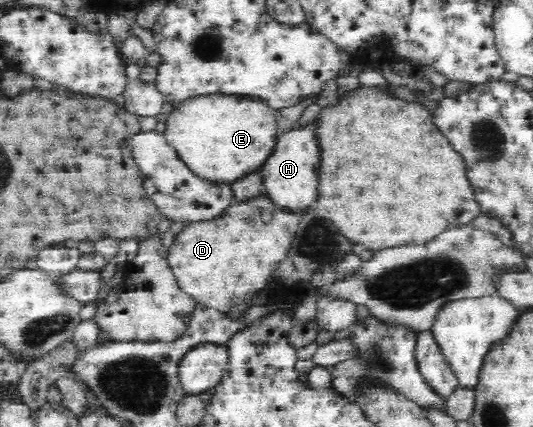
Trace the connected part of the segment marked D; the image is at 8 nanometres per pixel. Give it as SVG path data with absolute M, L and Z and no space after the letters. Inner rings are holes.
M267 193L258 194L258 196L247 197L247 200L234 202L228 209L226 209L220 216L213 218L209 221L200 221L188 223L185 225L183 230L179 232L169 247L169 263L177 277L178 284L181 285L181 289L184 292L190 293L190 296L196 301L202 304L209 305L210 308L216 308L220 312L230 312L238 313L242 308L248 308L249 298L253 296L257 291L263 288L272 287L270 279L270 274L274 272L279 266L279 264L289 255L292 243L295 239L296 231L298 230L299 220L301 214L299 212L290 212L288 209L282 207L281 205L276 205L272 198L270 198Z

